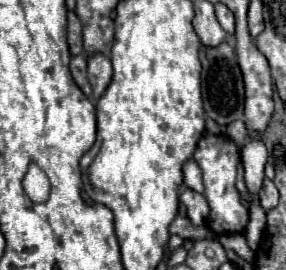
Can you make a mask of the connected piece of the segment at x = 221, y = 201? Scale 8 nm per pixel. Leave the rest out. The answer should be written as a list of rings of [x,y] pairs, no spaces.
[[[204,134],[196,146],[194,158],[192,158],[200,168],[202,168],[202,178],[204,178],[204,198],[208,200],[210,206],[210,216],[208,216],[208,226],[214,234],[232,234],[232,232],[244,232],[248,224],[248,210],[240,200],[240,194],[236,190],[236,172],[238,172],[238,162],[240,162],[240,148],[236,142],[226,136],[226,134]]]

